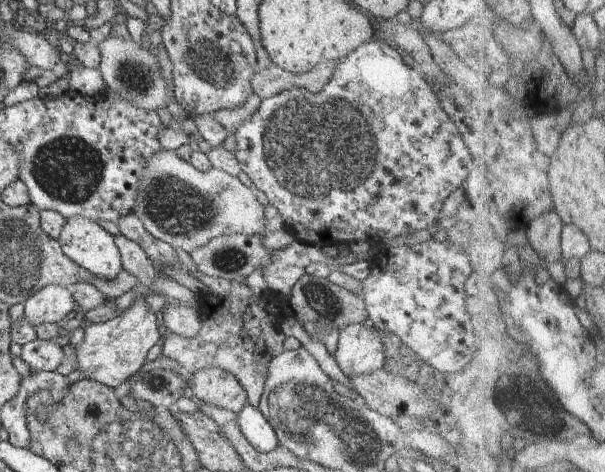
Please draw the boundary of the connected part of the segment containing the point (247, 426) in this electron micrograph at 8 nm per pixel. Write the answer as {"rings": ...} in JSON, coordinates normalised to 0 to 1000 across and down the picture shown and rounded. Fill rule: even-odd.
{"rings":[[[407,856],[392,875],[390,898],[407,926],[407,932],[426,960],[443,962],[463,945],[453,909],[446,903],[433,873],[430,873],[428,862]]]}

